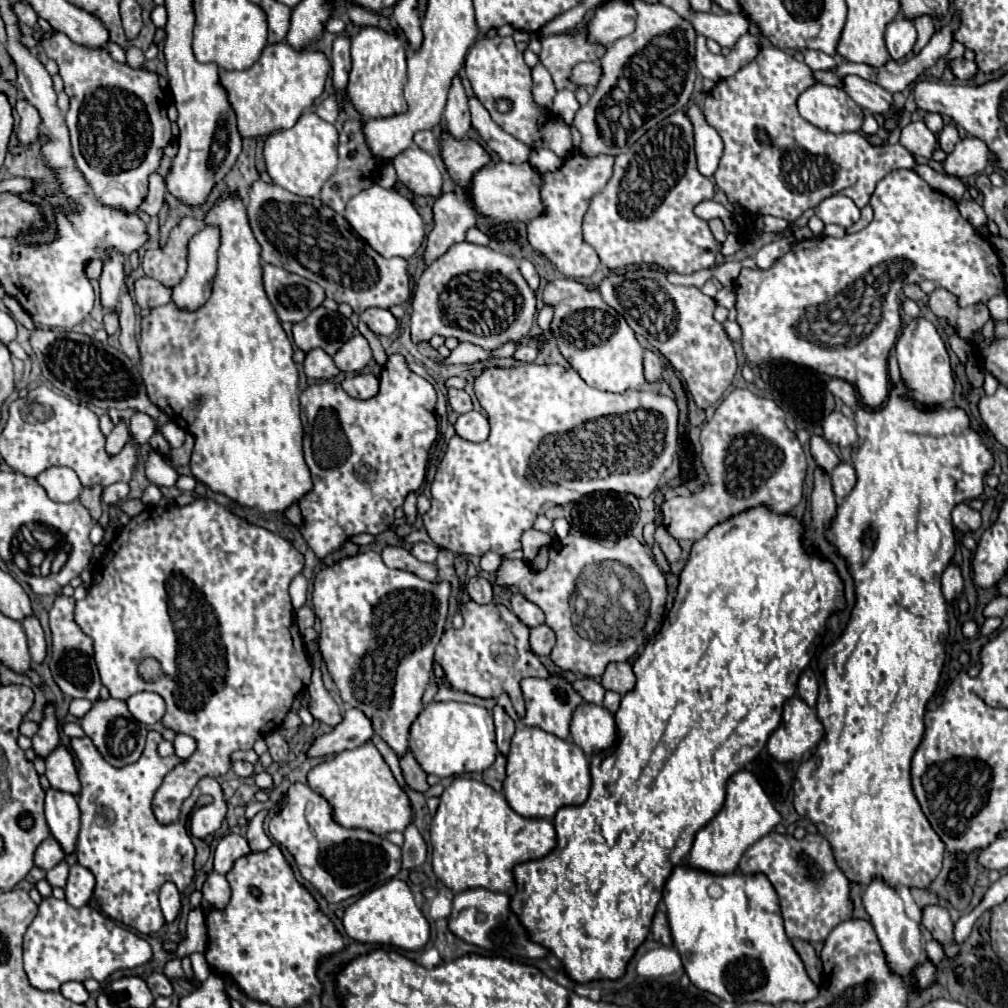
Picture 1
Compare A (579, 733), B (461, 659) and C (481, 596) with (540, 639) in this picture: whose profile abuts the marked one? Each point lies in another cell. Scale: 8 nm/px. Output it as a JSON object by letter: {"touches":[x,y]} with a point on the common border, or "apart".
{"A":"apart","B":{"touches":[530,645]},"C":"apart"}

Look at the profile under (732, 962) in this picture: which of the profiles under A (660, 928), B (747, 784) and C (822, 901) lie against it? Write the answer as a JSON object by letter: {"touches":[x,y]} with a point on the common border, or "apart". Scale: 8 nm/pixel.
{"A":{"touches":[669,928]},"B":{"touches":[708,871]},"C":{"touches":[775,893]}}

